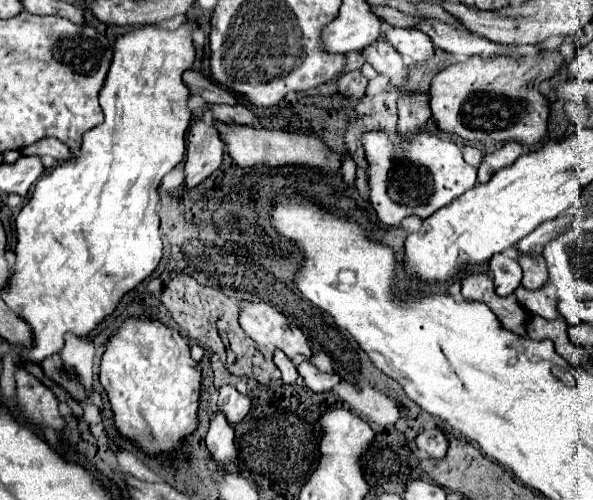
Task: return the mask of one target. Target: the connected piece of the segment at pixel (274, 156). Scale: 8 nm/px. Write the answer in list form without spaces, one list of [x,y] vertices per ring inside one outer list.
[[[214,122],[214,128],[218,130],[226,154],[232,158],[232,162],[240,168],[282,168],[282,166],[304,166],[304,168],[314,168],[320,172],[330,172],[336,174],[342,166],[342,158],[334,154],[324,140],[306,136],[306,134],[296,134],[290,130],[272,130],[272,128],[262,128],[262,126],[226,126],[224,122]]]

